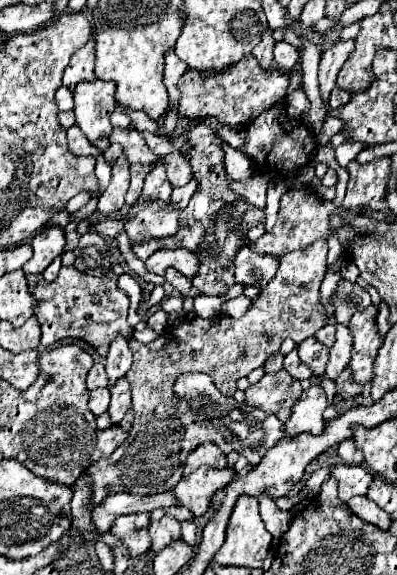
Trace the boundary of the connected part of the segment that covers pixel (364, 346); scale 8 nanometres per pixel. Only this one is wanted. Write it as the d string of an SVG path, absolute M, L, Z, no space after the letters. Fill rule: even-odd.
M371 305L363 311L357 311L349 321L349 331L351 331L351 337L353 337L349 369L351 369L353 379L361 385L371 381L373 361L375 361L375 355L381 347L379 333L373 325L375 313L377 313L377 309Z

